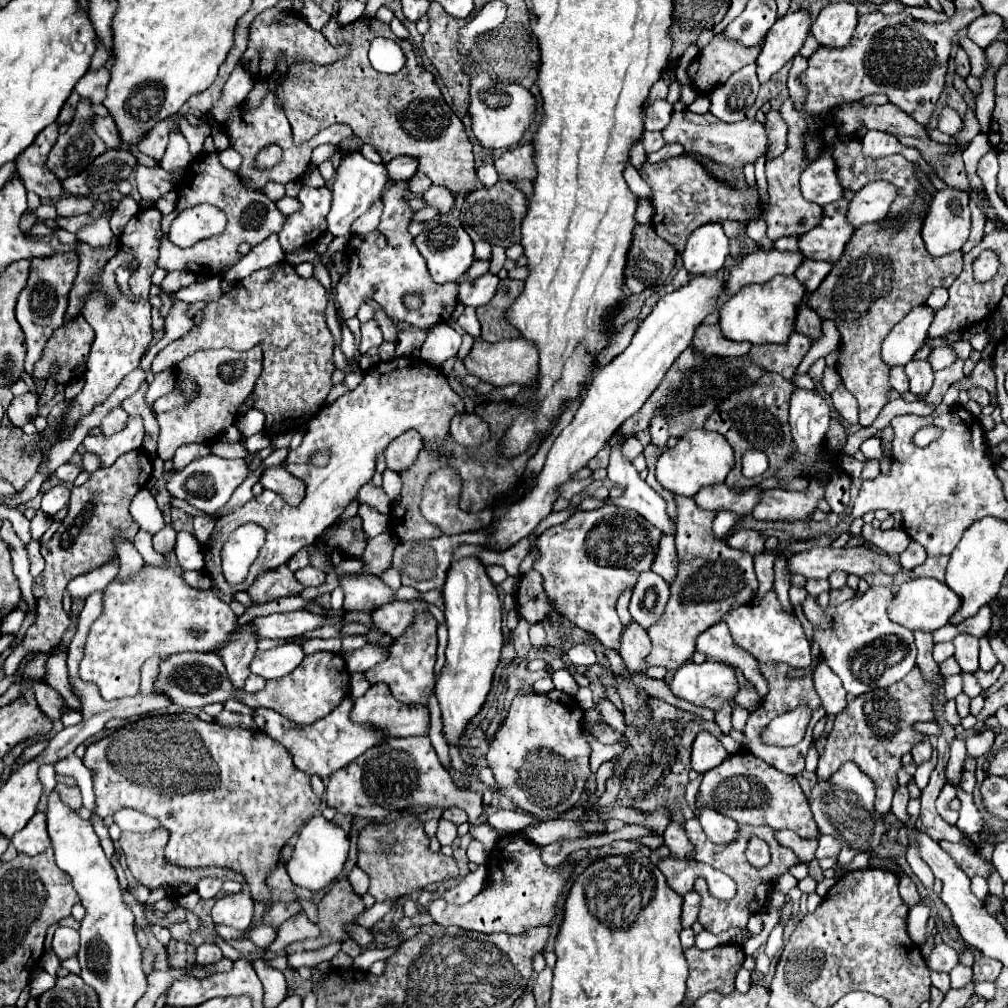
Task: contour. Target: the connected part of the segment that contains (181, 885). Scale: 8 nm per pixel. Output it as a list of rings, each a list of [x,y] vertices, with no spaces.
[[[158,828],[154,832],[146,832],[146,834],[136,834],[136,832],[122,832],[120,836],[120,848],[126,856],[126,864],[132,872],[132,876],[144,884],[146,888],[154,890],[158,886],[162,888],[170,888],[168,894],[178,894],[178,896],[168,896],[170,900],[178,900],[180,896],[192,892],[196,888],[196,884],[202,880],[202,878],[208,878],[208,876],[214,876],[214,878],[220,878],[220,880],[236,880],[236,882],[244,882],[244,878],[238,872],[227,867],[207,867],[207,868],[180,868],[174,866],[174,864],[168,864],[168,860],[164,860],[164,848],[166,848],[166,842],[168,842],[168,832],[166,828]]]

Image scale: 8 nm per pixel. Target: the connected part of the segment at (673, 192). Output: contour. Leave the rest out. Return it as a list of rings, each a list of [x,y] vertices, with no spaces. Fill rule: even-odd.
[[[684,154],[678,158],[670,158],[658,164],[644,164],[642,168],[644,180],[650,184],[654,196],[654,220],[652,226],[656,228],[658,236],[668,240],[678,252],[686,246],[688,236],[708,224],[708,222],[724,222],[724,220],[736,220],[742,224],[748,224],[750,220],[762,218],[764,206],[760,202],[758,186],[756,188],[732,188],[712,176],[708,168],[704,168],[696,158]]]

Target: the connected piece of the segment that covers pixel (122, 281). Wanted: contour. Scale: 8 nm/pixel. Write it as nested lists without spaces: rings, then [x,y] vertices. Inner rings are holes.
[[[119,267],[116,272],[116,281],[122,294],[126,295],[131,301],[135,301],[135,297],[131,294],[128,281],[131,273],[126,267]]]

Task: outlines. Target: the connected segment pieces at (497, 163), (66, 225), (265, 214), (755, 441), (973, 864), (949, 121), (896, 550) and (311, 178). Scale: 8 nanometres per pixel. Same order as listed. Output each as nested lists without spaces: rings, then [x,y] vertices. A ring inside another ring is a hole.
[[[530,144],[516,146],[512,150],[502,152],[494,160],[494,168],[498,172],[500,180],[534,180],[536,168],[532,160],[534,148]]]
[[[81,214],[73,217],[58,217],[58,226],[71,233],[77,233],[86,224],[92,221],[89,214]]]
[[[218,152],[196,156],[192,160],[192,164],[184,170],[180,180],[176,182],[176,190],[180,194],[178,196],[180,210],[196,206],[196,204],[212,204],[226,214],[228,224],[222,234],[200,240],[190,248],[180,248],[180,246],[172,244],[168,238],[164,238],[160,244],[160,258],[158,258],[158,268],[164,268],[164,270],[188,270],[198,276],[212,278],[220,270],[230,268],[240,260],[238,246],[242,242],[250,242],[252,246],[256,246],[264,238],[268,238],[268,234],[280,232],[282,220],[286,220],[286,216],[276,208],[276,204],[264,192],[248,190],[236,172],[224,168],[218,160]],[[212,196],[214,196],[214,200],[212,200]]]
[[[764,374],[756,384],[742,388],[738,392],[732,392],[728,398],[724,398],[718,404],[718,408],[706,418],[706,424],[702,426],[702,430],[722,434],[728,440],[728,444],[734,448],[736,464],[726,478],[726,486],[750,488],[756,484],[756,478],[742,478],[742,472],[740,472],[740,458],[746,452],[746,448],[756,448],[768,454],[768,470],[766,474],[762,474],[762,478],[768,478],[770,472],[774,472],[774,468],[782,464],[782,458],[786,460],[786,454],[790,454],[790,448],[794,448],[790,444],[790,428],[788,428],[790,394],[792,394],[792,384],[788,380],[776,374]]]
[[[940,842],[940,846],[942,846],[942,850],[946,850],[950,856],[952,856],[952,860],[966,872],[966,876],[970,876],[970,878],[974,878],[976,874],[978,876],[988,876],[990,874],[990,870],[992,870],[992,866],[988,864],[988,862],[984,862],[974,850],[970,850],[970,848],[966,848],[966,846],[962,846],[962,844],[952,844],[952,842]]]
[[[946,106],[946,108],[942,110],[940,122],[938,122],[938,130],[946,132],[946,134],[950,134],[950,136],[954,136],[954,134],[958,134],[958,132],[962,130],[962,120],[960,120],[960,116],[958,116],[950,106]]]
[[[864,524],[862,538],[866,542],[874,544],[884,554],[902,554],[910,544],[910,538],[904,530],[886,530],[886,532],[882,532],[882,530],[874,530],[872,524]]]
[[[310,166],[310,168],[306,170],[306,174],[302,176],[302,184],[312,186],[312,188],[320,188],[320,186],[324,186],[326,182],[324,182],[324,178],[320,176],[318,168],[316,168],[316,166]]]

